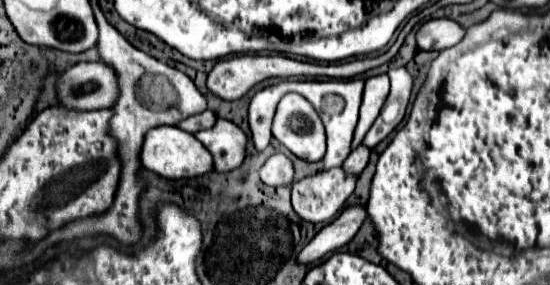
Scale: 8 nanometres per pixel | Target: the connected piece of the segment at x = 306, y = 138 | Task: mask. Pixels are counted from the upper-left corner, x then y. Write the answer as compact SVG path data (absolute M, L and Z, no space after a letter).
M286 94L280 100L272 124L272 136L306 162L318 162L326 152L322 120L312 104L300 94Z

